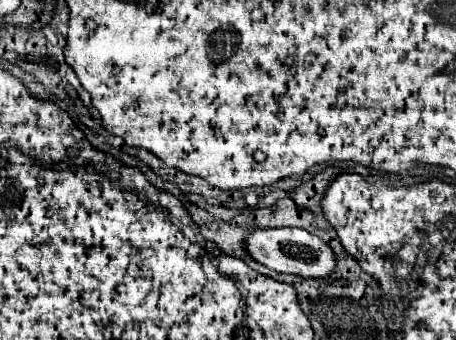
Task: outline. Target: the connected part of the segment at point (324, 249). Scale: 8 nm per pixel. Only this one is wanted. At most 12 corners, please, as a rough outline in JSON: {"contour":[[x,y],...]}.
{"contour":[[301,228],[253,230],[259,264],[301,278],[329,278],[331,246]]}

